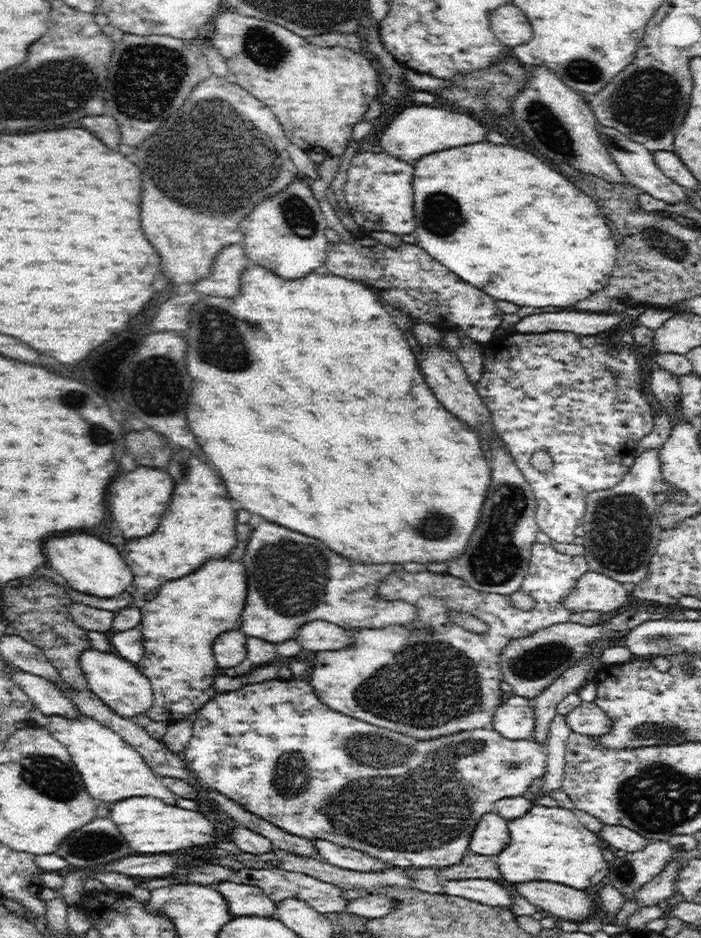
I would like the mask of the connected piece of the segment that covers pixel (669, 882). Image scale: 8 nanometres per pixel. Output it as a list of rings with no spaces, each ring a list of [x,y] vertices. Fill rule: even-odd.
[[[678,859],[667,862],[666,866],[657,877],[650,882],[647,882],[634,896],[634,901],[640,906],[654,906],[658,902],[667,900],[670,896],[676,893],[674,880],[683,868],[685,862],[679,862]]]

